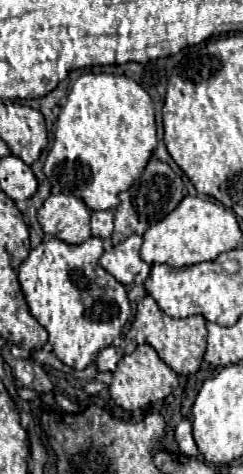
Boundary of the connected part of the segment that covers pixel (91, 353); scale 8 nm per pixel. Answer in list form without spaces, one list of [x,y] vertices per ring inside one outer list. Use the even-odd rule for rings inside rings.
[[[51,238],[33,248],[19,268],[19,284],[29,304],[29,312],[47,330],[55,356],[63,364],[75,366],[75,370],[83,370],[95,362],[97,354],[121,336],[131,314],[123,284],[107,282],[103,288],[97,286],[95,280],[107,276],[99,266],[101,254],[101,238],[89,238],[77,246]]]

